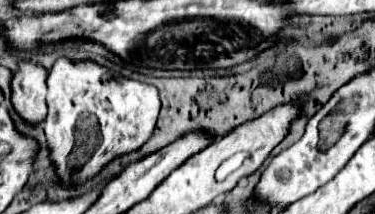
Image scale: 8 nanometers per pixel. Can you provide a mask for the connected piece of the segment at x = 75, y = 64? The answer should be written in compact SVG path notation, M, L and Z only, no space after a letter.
M58 57L54 67L48 75L48 115L44 119L44 133L50 147L50 157L58 169L62 181L80 183L94 177L104 163L110 159L136 151L142 143L152 135L158 111L160 111L160 97L154 85L134 81L124 77L122 73L114 73L96 61L70 61L68 57Z

